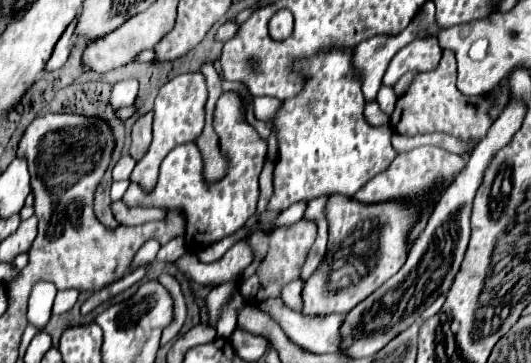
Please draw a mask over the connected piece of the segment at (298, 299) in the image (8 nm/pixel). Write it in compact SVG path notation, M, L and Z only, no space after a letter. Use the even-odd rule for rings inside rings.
M297 280L287 284L281 290L281 299L289 308L301 312L303 302L301 292L303 288L303 281Z

